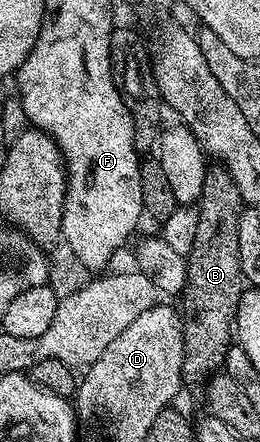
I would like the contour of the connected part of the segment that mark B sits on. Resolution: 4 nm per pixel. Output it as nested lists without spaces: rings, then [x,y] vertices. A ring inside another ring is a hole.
[[[211,164],[204,175],[202,195],[196,202],[196,237],[186,257],[186,286],[180,294],[182,372],[189,380],[191,377],[201,382],[209,378],[225,362],[226,351],[232,344],[232,322],[244,290],[236,251],[236,223],[240,223],[243,208],[232,175],[224,166]]]

